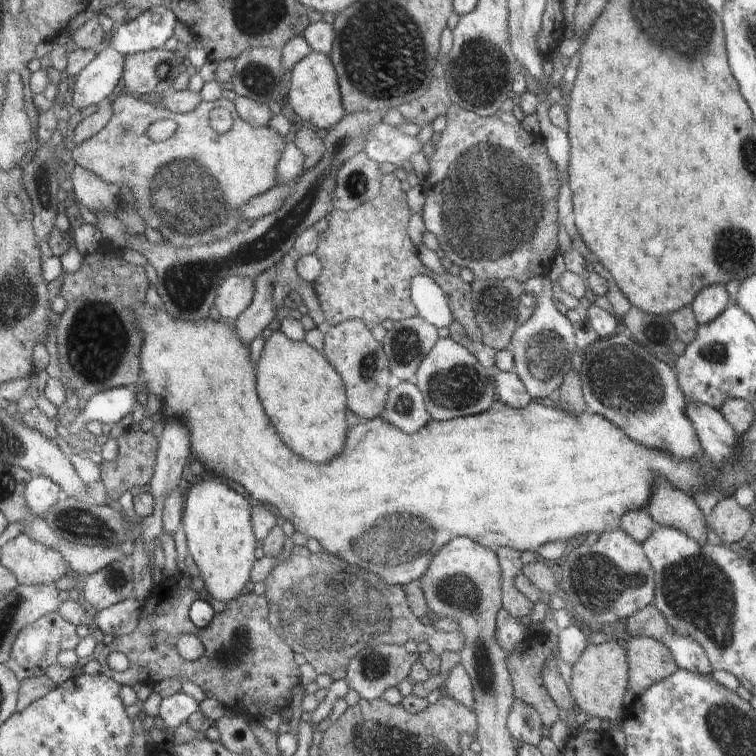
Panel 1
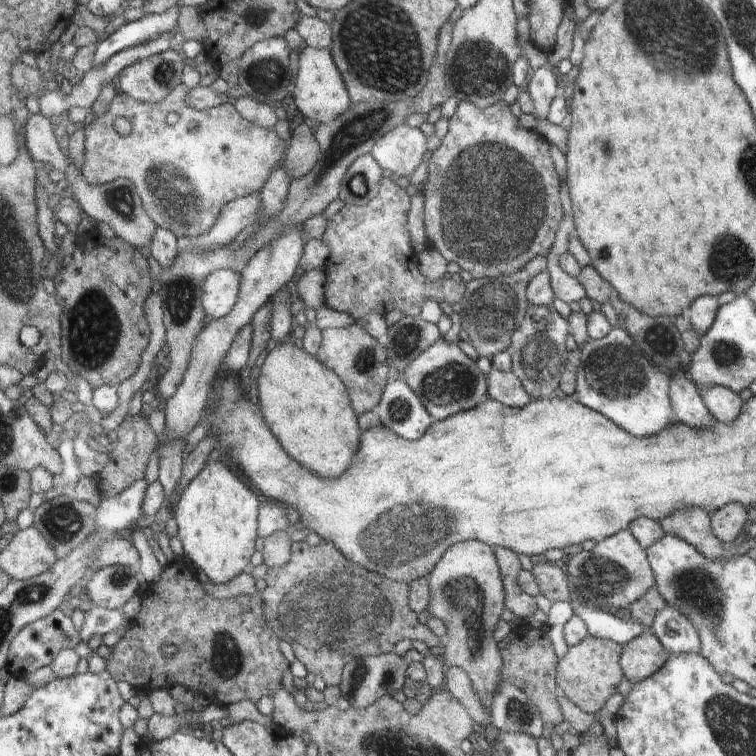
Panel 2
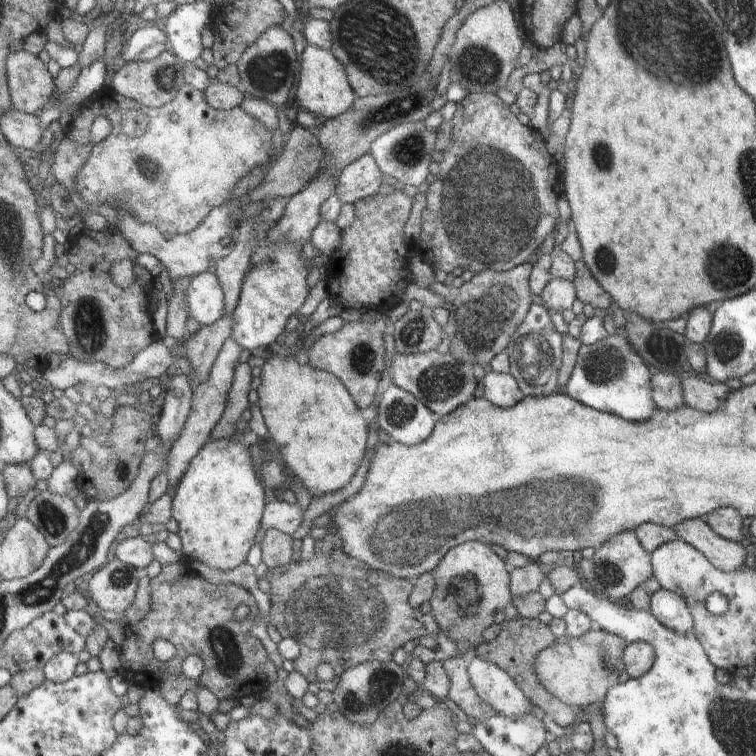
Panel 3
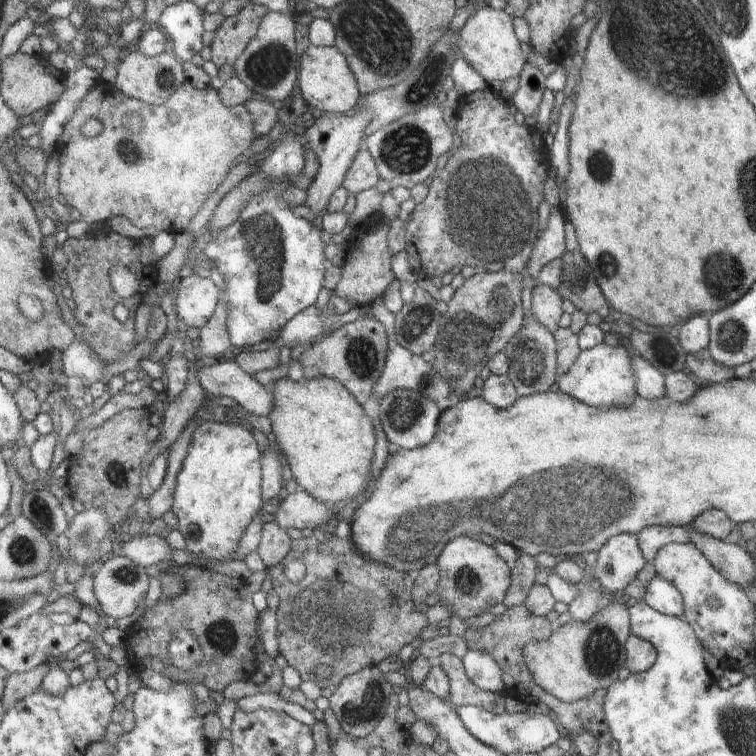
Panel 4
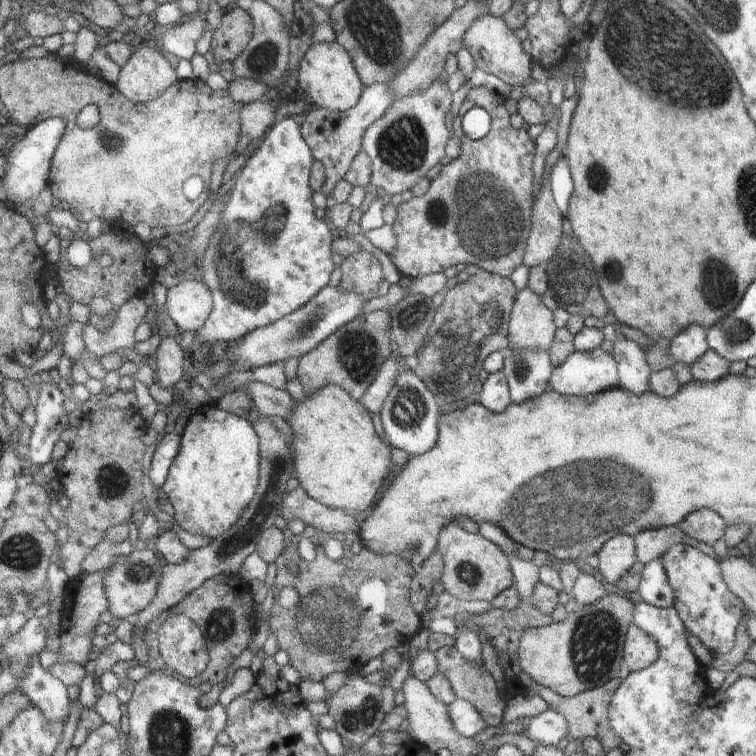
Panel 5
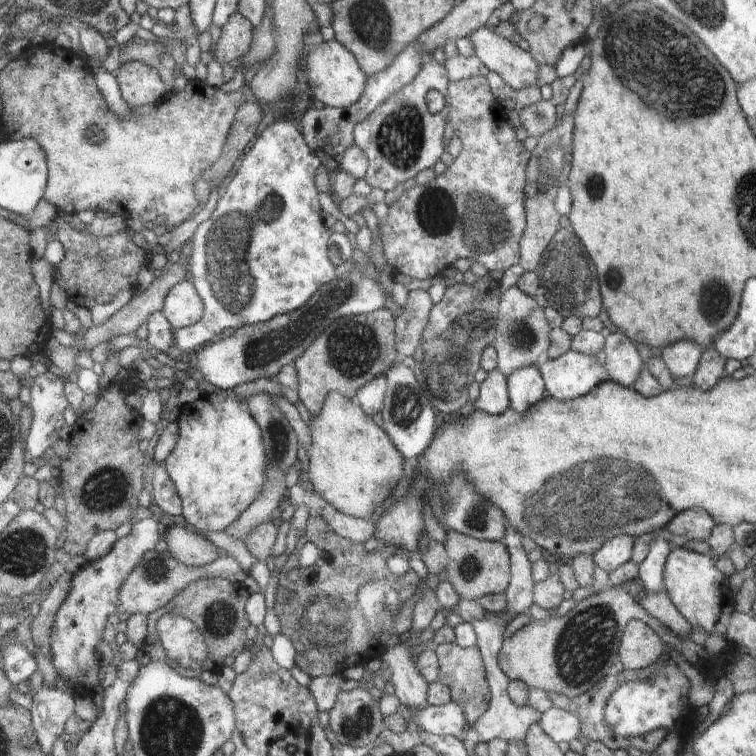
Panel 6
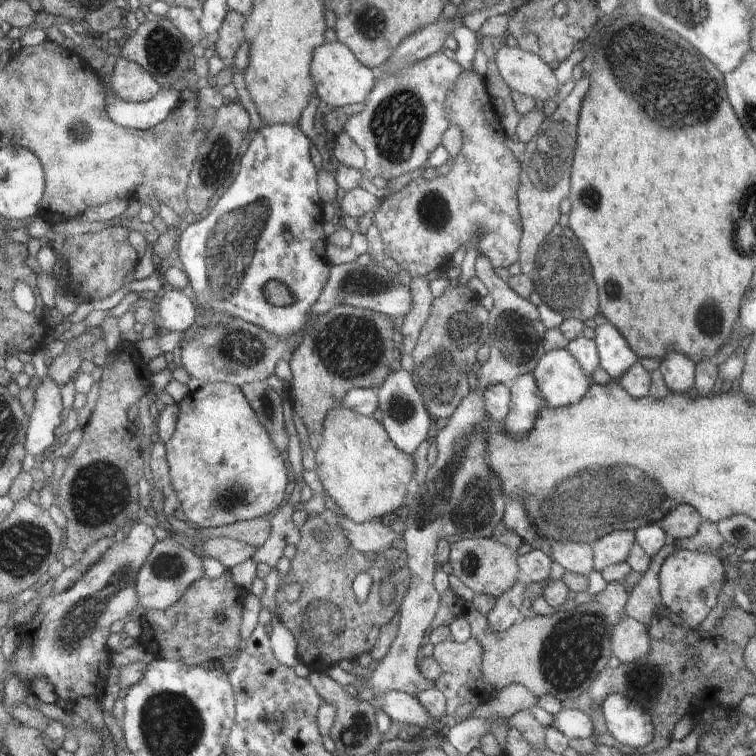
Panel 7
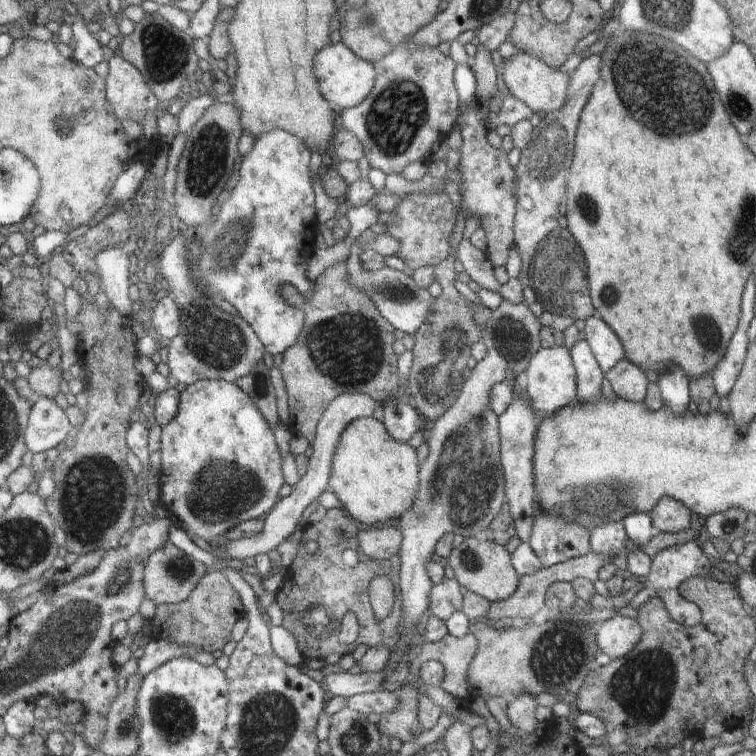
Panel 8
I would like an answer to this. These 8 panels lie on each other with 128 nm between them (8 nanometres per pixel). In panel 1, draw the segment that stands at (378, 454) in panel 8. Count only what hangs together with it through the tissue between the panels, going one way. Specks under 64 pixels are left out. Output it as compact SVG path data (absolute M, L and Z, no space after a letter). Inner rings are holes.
M276 325L266 333L266 342L256 363L256 390L260 396L263 409L270 418L274 418L278 436L298 452L305 461L315 462L318 466L329 463L330 459L340 455L340 446L344 442L344 412L346 412L347 396L344 396L344 382L341 373L330 364L327 358L318 354L305 340L292 340Z

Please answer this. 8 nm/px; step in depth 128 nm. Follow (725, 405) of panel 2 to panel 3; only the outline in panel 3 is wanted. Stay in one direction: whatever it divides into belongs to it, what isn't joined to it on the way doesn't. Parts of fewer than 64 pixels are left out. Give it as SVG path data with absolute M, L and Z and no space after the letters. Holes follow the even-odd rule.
M690 373L690 377L681 379L682 392L686 405L695 410L714 412L722 408L730 389L725 383L715 383L711 379Z

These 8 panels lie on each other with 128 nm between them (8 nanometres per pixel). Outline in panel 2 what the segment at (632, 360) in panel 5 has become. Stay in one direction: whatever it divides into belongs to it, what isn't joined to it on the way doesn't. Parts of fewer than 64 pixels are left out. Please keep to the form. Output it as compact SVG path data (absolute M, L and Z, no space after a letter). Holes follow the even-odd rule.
M676 371L675 377L670 380L669 396L680 423L702 431L707 431L715 423L701 392L682 371Z

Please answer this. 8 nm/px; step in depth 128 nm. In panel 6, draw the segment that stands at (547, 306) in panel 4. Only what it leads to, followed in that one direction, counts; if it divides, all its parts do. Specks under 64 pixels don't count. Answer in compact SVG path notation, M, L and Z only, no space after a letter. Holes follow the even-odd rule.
M516 285L508 288L501 294L497 329L491 344L497 352L496 369L507 377L519 368L539 364L548 352L551 329L544 309L533 297L522 292Z

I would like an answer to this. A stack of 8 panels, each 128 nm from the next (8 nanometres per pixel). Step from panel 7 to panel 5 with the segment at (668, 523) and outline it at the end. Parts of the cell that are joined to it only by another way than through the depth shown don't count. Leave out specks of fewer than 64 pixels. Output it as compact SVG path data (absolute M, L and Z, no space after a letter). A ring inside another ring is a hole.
M698 509L677 525L685 535L698 540L703 548L710 549L715 542L723 538L727 529L726 523L717 512L710 509Z

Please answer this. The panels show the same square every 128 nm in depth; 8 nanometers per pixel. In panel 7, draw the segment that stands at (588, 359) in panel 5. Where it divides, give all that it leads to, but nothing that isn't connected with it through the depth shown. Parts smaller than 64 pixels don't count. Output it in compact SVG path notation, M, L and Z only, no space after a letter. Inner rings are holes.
M567 349L546 350L532 374L544 406L550 408L581 403L593 383Z

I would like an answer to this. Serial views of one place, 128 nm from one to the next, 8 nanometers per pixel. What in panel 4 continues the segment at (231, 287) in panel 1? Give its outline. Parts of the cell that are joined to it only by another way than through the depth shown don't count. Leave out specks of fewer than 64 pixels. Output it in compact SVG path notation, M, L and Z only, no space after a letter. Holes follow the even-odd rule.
M184 272L175 285L174 305L177 316L182 318L186 326L202 328L208 319L214 314L217 302L219 301L219 290L211 278L202 278L194 272Z

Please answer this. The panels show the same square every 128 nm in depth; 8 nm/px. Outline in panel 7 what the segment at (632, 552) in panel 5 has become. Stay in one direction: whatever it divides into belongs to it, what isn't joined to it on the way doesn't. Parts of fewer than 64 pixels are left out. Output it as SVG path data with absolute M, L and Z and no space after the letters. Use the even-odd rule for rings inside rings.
M621 529L602 536L601 540L596 540L592 545L593 570L602 572L614 564L625 563L635 542L636 533L632 530Z

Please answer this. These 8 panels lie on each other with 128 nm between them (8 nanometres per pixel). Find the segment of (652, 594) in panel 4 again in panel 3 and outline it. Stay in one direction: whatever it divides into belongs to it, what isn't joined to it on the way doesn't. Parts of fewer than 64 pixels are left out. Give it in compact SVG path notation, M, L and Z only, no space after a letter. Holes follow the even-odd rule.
M661 590L652 597L650 610L674 632L693 632L694 622L688 606L684 603L682 596L670 590Z

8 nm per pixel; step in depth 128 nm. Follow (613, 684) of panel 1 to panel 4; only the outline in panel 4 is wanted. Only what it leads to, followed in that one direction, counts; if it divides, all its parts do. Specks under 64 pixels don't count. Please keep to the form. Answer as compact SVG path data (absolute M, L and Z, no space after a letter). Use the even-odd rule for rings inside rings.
M612 601L585 623L571 621L563 626L556 625L547 639L530 640L521 655L538 686L559 701L573 703L588 698L598 690L610 688L619 680L620 670L627 659L624 642L628 642L630 634L628 609Z

